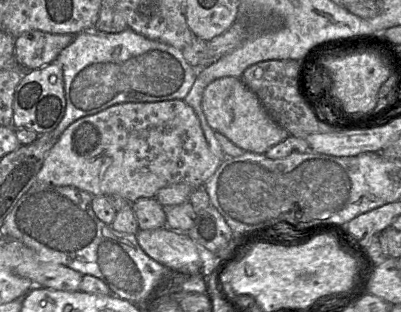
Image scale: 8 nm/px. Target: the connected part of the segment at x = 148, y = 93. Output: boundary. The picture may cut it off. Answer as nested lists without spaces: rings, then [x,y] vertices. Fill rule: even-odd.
[[[127,28],[126,30],[120,33],[105,33],[105,32],[97,32],[97,31],[83,31],[79,34],[75,35],[74,40],[64,48],[56,59],[62,65],[63,69],[63,77],[64,77],[64,89],[65,89],[65,97],[66,97],[66,109],[65,114],[59,124],[56,126],[52,133],[55,132],[59,128],[59,134],[62,134],[63,131],[74,121],[89,115],[96,114],[100,111],[103,111],[113,105],[120,103],[154,103],[154,102],[162,102],[169,100],[184,100],[184,98],[189,93],[192,85],[194,84],[197,78],[197,70],[188,64],[185,60],[182,51],[170,46],[168,44],[148,39],[131,28]]]

